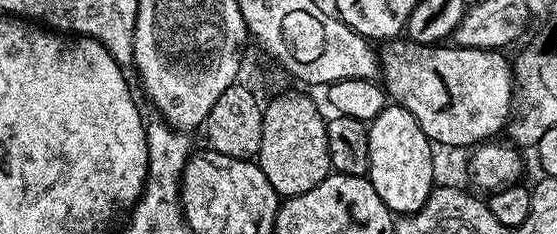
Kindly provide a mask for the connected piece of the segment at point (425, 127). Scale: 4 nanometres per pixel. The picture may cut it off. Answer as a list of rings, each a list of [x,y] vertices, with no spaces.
[[[406,37],[382,44],[381,83],[392,104],[409,109],[432,144],[474,148],[508,126],[517,84],[502,50],[412,43]]]

